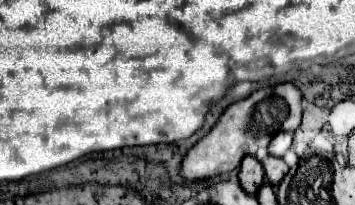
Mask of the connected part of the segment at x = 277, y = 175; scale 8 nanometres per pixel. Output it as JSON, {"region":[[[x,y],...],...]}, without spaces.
{"region":[[[266,155],[266,157],[262,159],[262,167],[264,167],[264,171],[266,171],[268,181],[270,181],[274,187],[276,187],[276,185],[282,181],[282,177],[288,173],[288,165],[286,165],[286,161],[284,161],[282,157]]]}

